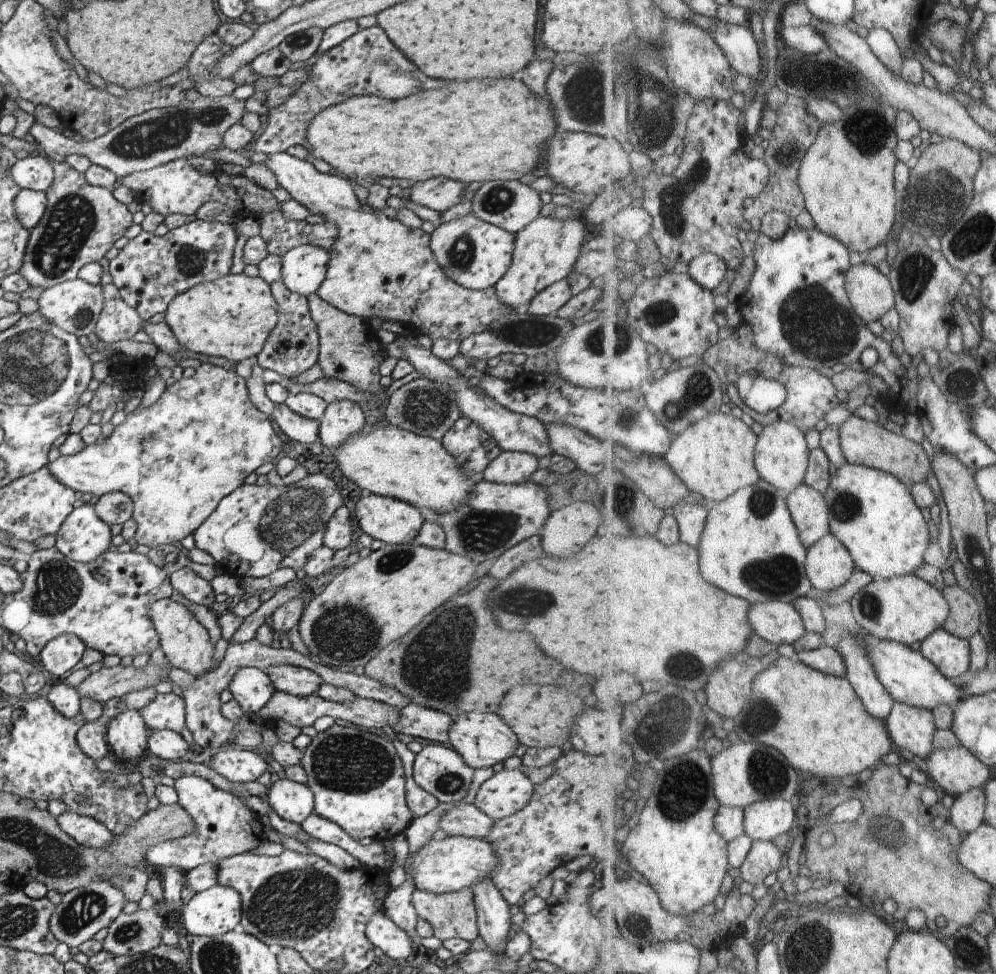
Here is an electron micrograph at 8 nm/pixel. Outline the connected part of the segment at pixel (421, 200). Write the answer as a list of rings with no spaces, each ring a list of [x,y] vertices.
[[[434,177],[425,181],[416,181],[410,188],[409,198],[412,202],[446,212],[452,206],[463,202],[466,184],[446,177]]]

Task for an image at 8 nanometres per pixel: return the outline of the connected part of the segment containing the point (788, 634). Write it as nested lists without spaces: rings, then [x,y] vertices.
[[[783,600],[753,604],[749,617],[756,634],[777,644],[794,644],[808,631],[805,618],[795,603]]]

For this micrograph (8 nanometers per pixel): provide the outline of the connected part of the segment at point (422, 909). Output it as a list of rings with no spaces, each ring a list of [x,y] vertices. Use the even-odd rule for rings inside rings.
[[[415,888],[411,894],[411,903],[419,918],[430,923],[433,936],[442,942],[451,938],[463,938],[472,942],[479,935],[477,912],[470,888],[444,894],[434,894]]]

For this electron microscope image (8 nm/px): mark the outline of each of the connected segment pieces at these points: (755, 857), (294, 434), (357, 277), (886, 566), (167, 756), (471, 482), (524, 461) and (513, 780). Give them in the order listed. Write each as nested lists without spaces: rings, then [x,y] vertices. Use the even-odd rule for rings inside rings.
[[[756,841],[748,860],[741,867],[742,877],[751,883],[762,884],[772,872],[778,872],[782,868],[785,856],[778,844],[771,841]]]
[[[285,402],[276,406],[272,418],[290,440],[296,440],[302,444],[318,442],[320,423],[316,419],[309,419],[296,414],[286,406]]]
[[[276,153],[268,155],[268,160],[264,163],[276,176],[276,180],[280,187],[284,188],[288,194],[297,200],[300,204],[310,212],[313,220],[326,220],[334,223],[339,233],[337,234],[337,239],[332,243],[329,250],[329,263],[327,266],[327,273],[325,279],[322,281],[320,288],[318,288],[317,293],[325,300],[328,304],[347,312],[348,314],[359,316],[361,319],[365,320],[367,323],[372,318],[382,318],[383,321],[393,320],[396,322],[401,322],[402,324],[410,324],[410,326],[416,326],[416,330],[421,330],[422,334],[429,336],[433,342],[438,339],[446,339],[449,341],[456,341],[461,344],[461,342],[468,338],[469,336],[483,333],[488,329],[494,321],[500,319],[501,317],[508,316],[510,313],[516,313],[518,310],[513,310],[510,305],[504,304],[502,300],[498,298],[495,292],[495,285],[490,285],[485,289],[471,289],[465,287],[464,285],[454,282],[438,264],[438,261],[433,255],[432,249],[430,248],[431,234],[426,233],[421,228],[411,228],[404,225],[398,219],[395,219],[390,212],[382,212],[378,209],[373,209],[368,205],[363,205],[356,199],[356,194],[354,193],[353,187],[349,179],[342,178],[340,176],[335,176],[330,173],[322,173],[318,171],[312,163],[305,160],[300,160],[288,153]]]
[[[848,462],[836,471],[826,494],[830,505],[832,533],[848,546],[857,560],[858,568],[871,572],[878,579],[891,579],[912,574],[925,562],[926,552],[932,544],[930,524],[915,499],[913,489],[899,476],[876,467]]]
[[[168,729],[150,731],[147,740],[148,753],[161,760],[185,760],[189,744],[180,733]]]
[[[368,425],[364,426],[364,429],[362,429],[356,436],[350,437],[344,444],[341,444],[341,447],[338,447],[336,450],[332,450],[332,454],[335,456],[337,465],[342,471],[342,474],[344,474],[348,480],[352,480],[354,484],[357,484],[364,493],[370,492],[379,495],[386,495],[398,500],[406,501],[408,504],[414,505],[419,510],[429,508],[438,514],[449,511],[450,509],[455,509],[458,505],[464,504],[471,493],[472,487],[475,485],[475,481],[479,479],[479,477],[475,477],[475,479],[467,477],[465,473],[462,472],[462,469],[456,464],[452,455],[449,452],[446,452],[441,441],[437,441],[430,437],[420,436],[415,432],[410,432],[409,430],[400,428],[396,425],[378,425],[377,427]]]
[[[502,451],[482,473],[483,478],[495,483],[516,484],[530,481],[532,473],[538,469],[537,456],[520,451]]]
[[[503,769],[480,786],[473,803],[495,821],[524,808],[533,792],[534,786],[522,771]]]

